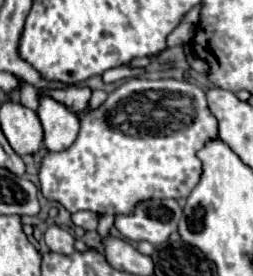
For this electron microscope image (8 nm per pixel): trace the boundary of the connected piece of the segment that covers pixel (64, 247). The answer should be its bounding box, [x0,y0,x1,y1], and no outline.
[45,225,75,255]

